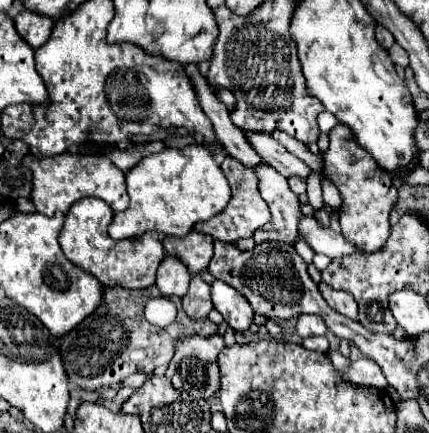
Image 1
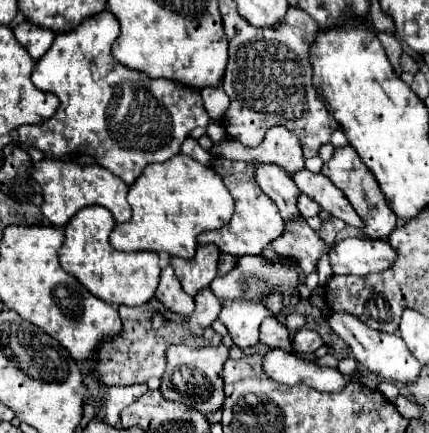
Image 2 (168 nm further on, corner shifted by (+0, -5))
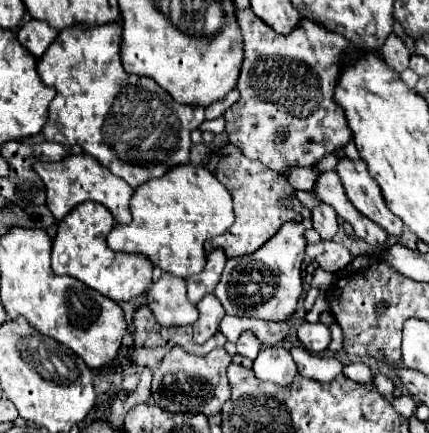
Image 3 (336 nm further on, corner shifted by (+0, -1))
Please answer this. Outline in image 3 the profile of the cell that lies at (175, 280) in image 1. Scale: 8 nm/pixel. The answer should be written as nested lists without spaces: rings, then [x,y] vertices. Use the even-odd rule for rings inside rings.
[[[161,275],[159,281],[155,281],[149,291],[147,291],[147,305],[155,315],[155,321],[161,327],[181,327],[181,325],[191,325],[197,321],[199,311],[193,303],[189,303],[187,299],[187,291],[185,291],[185,279],[177,279],[175,275]]]

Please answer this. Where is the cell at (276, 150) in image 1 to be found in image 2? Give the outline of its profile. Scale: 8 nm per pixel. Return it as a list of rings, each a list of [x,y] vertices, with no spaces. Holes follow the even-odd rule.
[[[303,169],[303,171],[293,175],[293,181],[301,193],[305,193],[313,201],[317,201],[329,215],[333,215],[333,217],[337,217],[337,219],[341,219],[347,225],[353,225],[357,229],[363,227],[361,217],[347,203],[345,195],[341,195],[341,191],[323,173],[311,173],[311,171]]]

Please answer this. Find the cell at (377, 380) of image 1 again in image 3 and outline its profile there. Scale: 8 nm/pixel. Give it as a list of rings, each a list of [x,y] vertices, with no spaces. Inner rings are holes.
[[[283,347],[261,349],[257,359],[253,361],[253,371],[257,379],[271,381],[275,385],[289,385],[299,373],[291,353]]]

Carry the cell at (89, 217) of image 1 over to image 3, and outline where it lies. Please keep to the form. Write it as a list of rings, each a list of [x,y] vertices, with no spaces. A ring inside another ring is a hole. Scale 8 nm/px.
[[[101,203],[77,205],[65,219],[59,221],[51,253],[53,271],[57,275],[71,275],[113,301],[131,301],[143,295],[151,285],[153,263],[149,263],[145,255],[123,255],[111,251],[105,243],[111,227],[113,215],[109,215],[109,209]]]

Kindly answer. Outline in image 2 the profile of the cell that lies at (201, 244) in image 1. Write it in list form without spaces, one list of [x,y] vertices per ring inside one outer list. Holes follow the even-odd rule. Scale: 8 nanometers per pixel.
[[[203,245],[197,249],[197,255],[185,263],[185,259],[171,259],[171,265],[183,285],[183,291],[195,297],[199,291],[207,289],[209,283],[217,275],[217,261],[219,261],[219,247]]]

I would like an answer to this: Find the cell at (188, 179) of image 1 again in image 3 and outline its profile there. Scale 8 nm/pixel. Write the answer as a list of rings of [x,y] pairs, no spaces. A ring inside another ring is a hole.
[[[187,163],[137,187],[131,197],[131,215],[133,221],[129,225],[111,229],[107,245],[113,251],[143,253],[161,271],[189,277],[205,267],[205,239],[221,235],[233,225],[233,201],[211,171]]]

